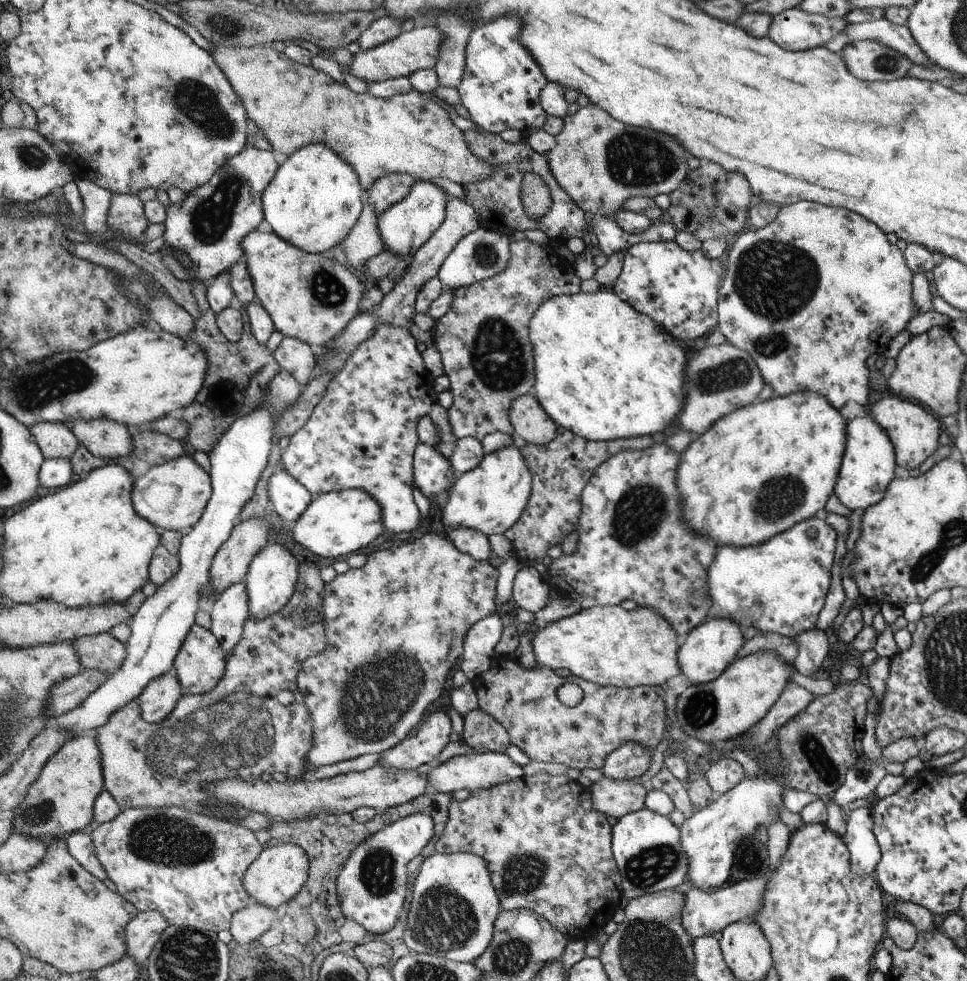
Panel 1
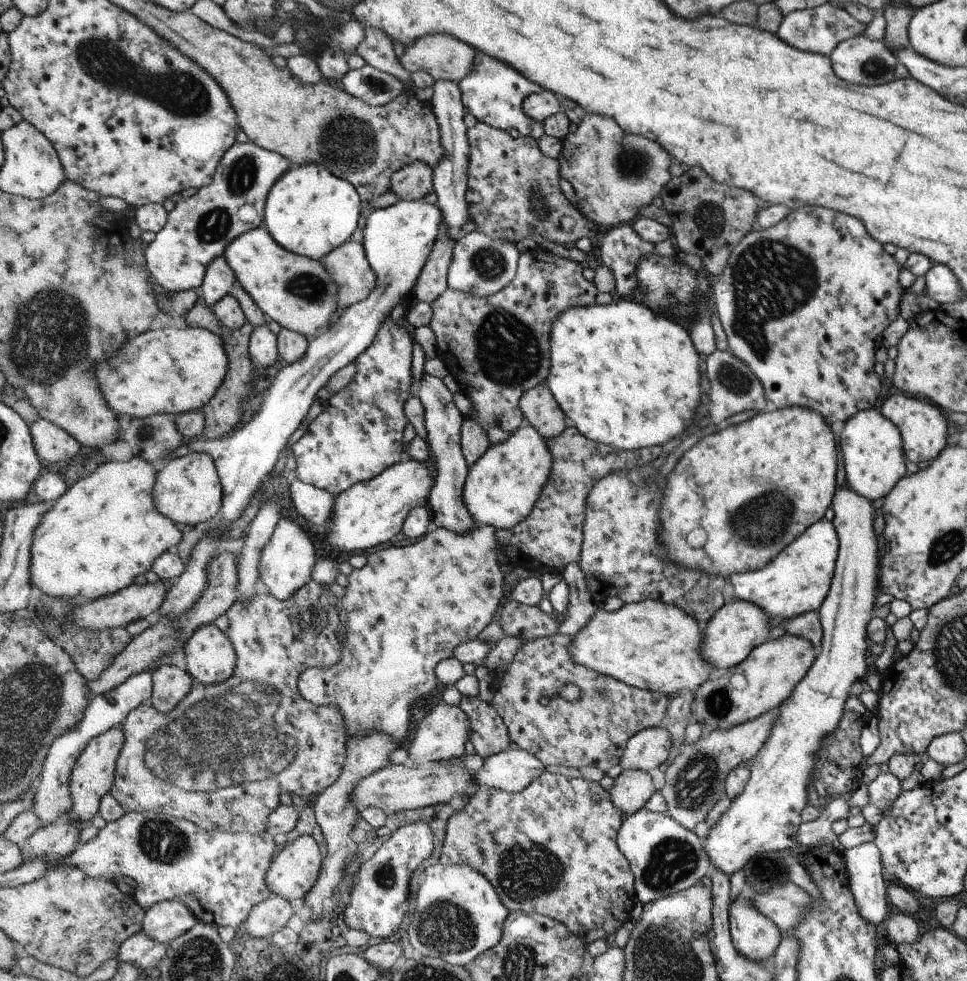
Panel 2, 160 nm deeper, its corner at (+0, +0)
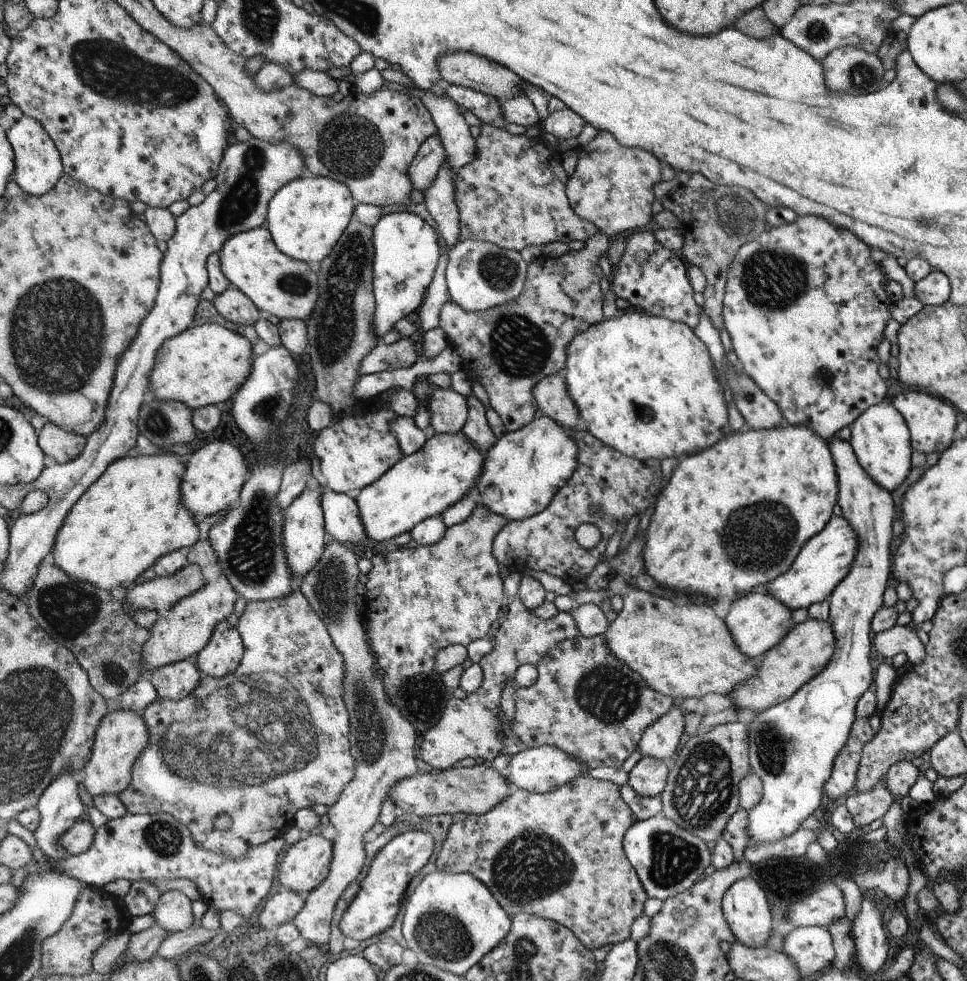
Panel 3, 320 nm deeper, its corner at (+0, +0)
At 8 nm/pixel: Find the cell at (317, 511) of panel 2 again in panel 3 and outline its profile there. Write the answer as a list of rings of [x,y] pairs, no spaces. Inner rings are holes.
[[[323,488],[322,506],[325,506],[326,530],[334,540],[344,544],[363,544],[369,539],[366,534],[362,519],[360,507],[356,499],[346,493],[337,493],[330,488]]]

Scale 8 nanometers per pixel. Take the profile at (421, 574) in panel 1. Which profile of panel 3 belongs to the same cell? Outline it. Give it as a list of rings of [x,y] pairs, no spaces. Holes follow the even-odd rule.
[[[477,504],[472,514],[464,522],[449,527],[445,537],[435,545],[420,545],[416,546],[416,548],[396,550],[387,554],[379,553],[371,558],[371,563],[373,565],[371,571],[367,574],[368,582],[365,584],[367,609],[365,610],[364,617],[366,617],[366,630],[369,635],[369,645],[372,647],[374,656],[378,657],[379,670],[382,672],[385,690],[390,694],[391,701],[396,698],[398,687],[403,685],[404,681],[414,678],[418,673],[431,673],[435,670],[435,656],[440,649],[444,649],[450,645],[468,646],[470,642],[488,636],[487,634],[490,632],[492,622],[496,620],[498,612],[500,612],[502,606],[504,606],[502,578],[500,578],[500,572],[498,572],[498,562],[496,562],[496,559],[492,556],[492,542],[494,542],[494,536],[497,536],[503,529],[502,526],[506,526],[506,517],[491,511],[486,505]]]

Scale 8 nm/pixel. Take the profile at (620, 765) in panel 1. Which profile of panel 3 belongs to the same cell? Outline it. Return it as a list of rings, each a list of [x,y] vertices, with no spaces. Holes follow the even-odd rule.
[[[674,706],[645,730],[638,750],[643,756],[666,760],[676,752],[684,734],[684,716],[680,706]]]

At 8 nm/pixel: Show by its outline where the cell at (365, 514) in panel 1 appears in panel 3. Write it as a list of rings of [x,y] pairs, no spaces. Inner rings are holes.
[[[464,431],[450,434],[431,432],[417,453],[403,455],[392,469],[354,496],[366,534],[380,542],[409,533],[427,518],[441,516],[477,486],[484,473],[484,464],[485,452]]]

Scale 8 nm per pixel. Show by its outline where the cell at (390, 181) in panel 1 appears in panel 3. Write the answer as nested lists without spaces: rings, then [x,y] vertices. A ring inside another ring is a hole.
[[[438,134],[428,138],[409,163],[410,188],[423,192],[434,182],[447,154]]]

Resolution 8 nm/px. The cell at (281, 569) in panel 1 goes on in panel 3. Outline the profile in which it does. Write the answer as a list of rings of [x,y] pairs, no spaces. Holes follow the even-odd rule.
[[[304,489],[285,508],[284,542],[289,567],[293,571],[294,580],[298,582],[320,560],[324,552],[324,519],[322,516],[323,489]]]

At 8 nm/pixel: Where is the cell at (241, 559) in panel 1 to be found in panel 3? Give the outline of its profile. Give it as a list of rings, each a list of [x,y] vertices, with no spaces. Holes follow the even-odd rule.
[[[221,573],[218,582],[209,582],[193,595],[184,597],[153,624],[150,638],[145,644],[145,662],[142,670],[149,674],[158,667],[169,665],[198,654],[210,640],[216,625],[228,619],[238,598],[228,579]]]

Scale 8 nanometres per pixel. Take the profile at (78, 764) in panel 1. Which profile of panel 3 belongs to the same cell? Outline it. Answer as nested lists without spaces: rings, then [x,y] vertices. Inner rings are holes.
[[[112,707],[98,726],[93,754],[83,768],[80,781],[92,797],[107,794],[120,795],[132,784],[133,766],[137,758],[145,752],[149,742],[149,727],[146,726],[145,718],[139,712]]]

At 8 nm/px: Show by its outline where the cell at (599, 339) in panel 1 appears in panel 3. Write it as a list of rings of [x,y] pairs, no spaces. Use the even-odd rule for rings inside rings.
[[[630,309],[628,311],[622,311],[619,313],[618,318],[612,318],[608,320],[604,319],[599,325],[591,326],[588,330],[585,330],[583,333],[577,334],[577,337],[573,338],[573,341],[570,341],[569,344],[569,356],[568,356],[568,364],[565,366],[565,379],[568,383],[569,393],[572,395],[574,402],[577,403],[578,410],[581,411],[581,417],[584,418],[586,424],[588,425],[588,432],[592,433],[596,438],[601,439],[603,443],[606,443],[606,446],[613,447],[617,451],[621,451],[628,458],[638,459],[639,461],[649,461],[650,459],[659,461],[664,460],[664,458],[675,458],[680,460],[686,454],[694,454],[699,453],[700,450],[704,450],[704,448],[708,448],[720,442],[720,438],[724,439],[724,436],[728,436],[728,432],[734,432],[730,427],[730,422],[728,422],[728,408],[726,408],[727,398],[724,398],[724,388],[722,388],[723,384],[720,384],[720,380],[718,380],[719,376],[716,376],[716,368],[714,368],[714,361],[710,358],[710,351],[708,347],[695,332],[692,332],[686,323],[682,324],[682,322],[673,321],[664,317],[655,317],[652,315],[647,315],[646,313],[640,312],[640,310]]]

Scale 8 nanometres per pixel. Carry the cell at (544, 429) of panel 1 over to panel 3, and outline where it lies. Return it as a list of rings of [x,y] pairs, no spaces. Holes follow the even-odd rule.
[[[564,371],[540,381],[533,390],[533,394],[540,407],[539,416],[549,416],[561,423],[566,430],[573,431],[581,417],[581,411],[578,410],[577,403],[569,393]]]

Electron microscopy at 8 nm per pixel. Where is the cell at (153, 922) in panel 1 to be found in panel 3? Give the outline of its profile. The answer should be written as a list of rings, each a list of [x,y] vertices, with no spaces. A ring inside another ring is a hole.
[[[178,890],[161,894],[153,913],[156,924],[171,934],[192,927],[194,920],[192,901],[184,892]]]

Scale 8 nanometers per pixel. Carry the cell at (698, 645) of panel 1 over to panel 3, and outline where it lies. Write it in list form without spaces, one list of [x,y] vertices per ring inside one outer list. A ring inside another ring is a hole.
[[[754,592],[736,597],[725,621],[733,633],[733,639],[738,648],[751,659],[760,659],[794,627],[792,612],[781,599],[777,599],[772,593]]]

